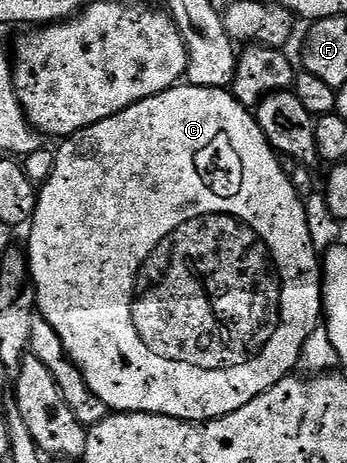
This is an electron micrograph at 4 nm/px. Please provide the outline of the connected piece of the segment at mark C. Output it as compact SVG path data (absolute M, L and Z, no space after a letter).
M177 83L158 95L147 97L130 107L126 107L120 113L110 115L85 129L79 129L71 137L61 140L59 145L60 149L55 150L56 170L52 172L48 181L39 186L36 210L32 216L30 228L27 230L27 232L29 231L28 249L26 248L28 271L32 274L32 284L36 286L36 304L39 316L43 320L45 317L52 324L53 329L60 336L61 343L59 342L59 344L62 346L63 352L67 354L72 364L79 369L89 391L109 411L117 413L156 413L160 417L170 417L178 421L193 423L214 421L217 417L233 416L239 409L246 407L246 403L250 403L254 399L258 399L258 395L270 391L270 387L274 387L279 381L284 380L299 366L302 347L306 343L306 339L317 332L322 321L322 293L318 288L318 278L321 276L322 269L318 264L318 257L316 261L318 250L313 245L311 231L308 230L308 210L301 194L297 193L292 185L291 176L286 172L286 169L284 173L283 167L280 166L281 158L277 151L270 146L269 141L264 137L263 131L257 125L257 118L245 106L241 105L227 88L207 89L201 85Z

